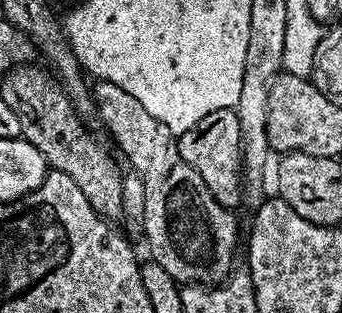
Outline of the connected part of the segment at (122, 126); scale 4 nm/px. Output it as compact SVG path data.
M103 79L97 80L94 85L94 105L100 112L100 121L108 128L108 133L120 144L122 152L128 156L128 161L137 169L144 173L144 237L148 240L148 249L151 260L157 261L181 286L187 287L193 283L205 287L216 287L227 282L233 276L232 264L236 261L236 244L241 244L240 229L236 226L236 217L229 206L223 205L208 190L202 175L194 171L182 159L180 147L174 134L165 127L161 121L154 119L130 91L122 91L114 83Z

